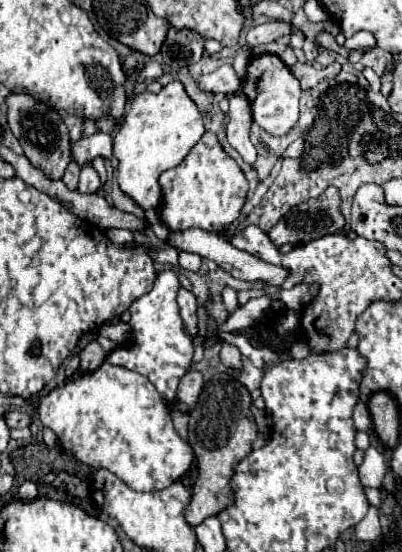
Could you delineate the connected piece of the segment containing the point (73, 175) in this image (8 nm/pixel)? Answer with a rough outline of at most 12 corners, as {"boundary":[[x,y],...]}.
{"boundary":[[71,161],[63,183],[69,189],[79,185],[79,165]]}

